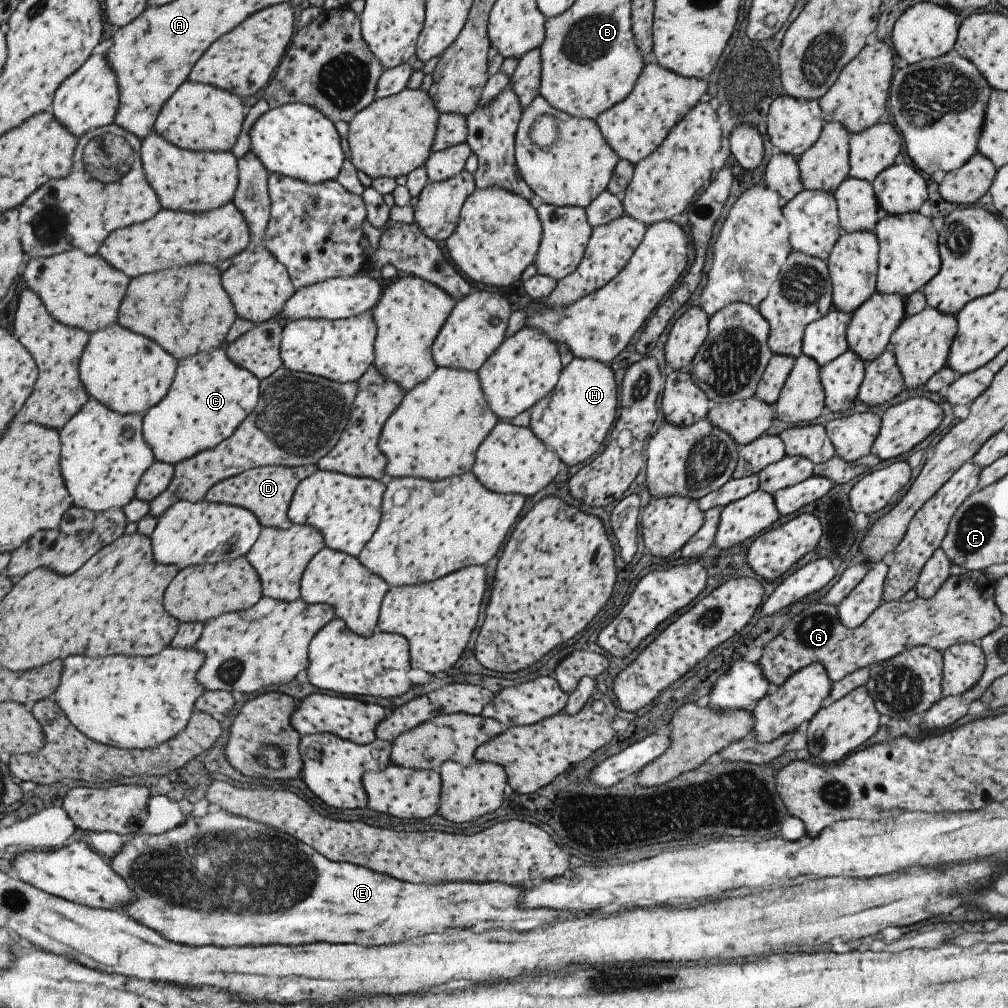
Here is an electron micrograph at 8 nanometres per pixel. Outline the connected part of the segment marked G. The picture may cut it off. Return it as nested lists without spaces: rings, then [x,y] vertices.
[[[984,570],[950,575],[932,598],[882,602],[864,624],[855,629],[841,623],[834,605],[822,601],[813,603],[764,646],[759,665],[774,689],[812,663],[822,663],[830,680],[836,682],[855,670],[884,662],[914,647],[928,645],[943,653],[952,645],[976,642],[1002,622],[1001,610],[995,603],[995,584],[995,580],[986,578]]]

